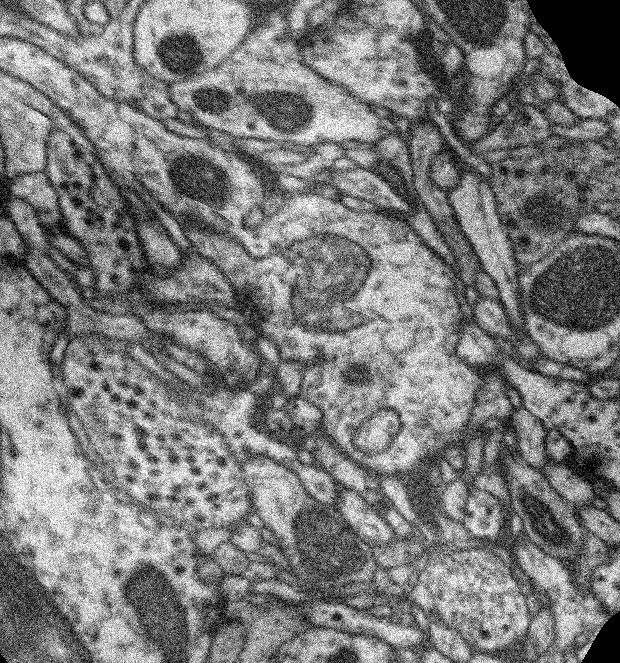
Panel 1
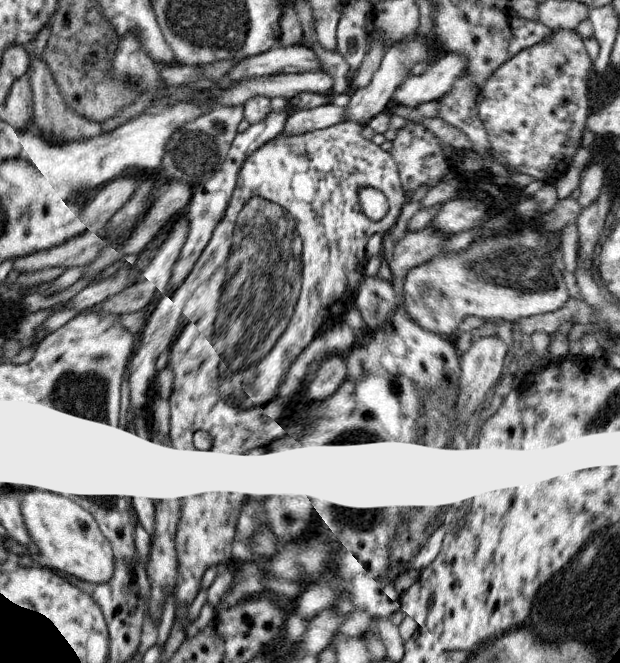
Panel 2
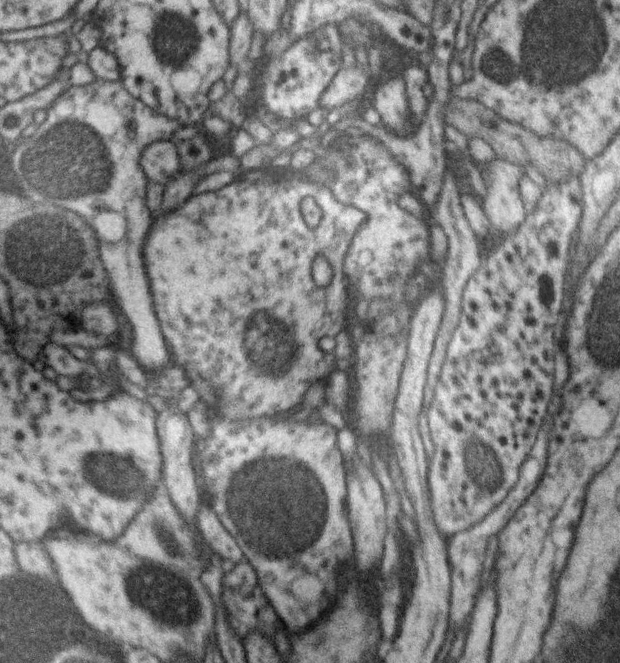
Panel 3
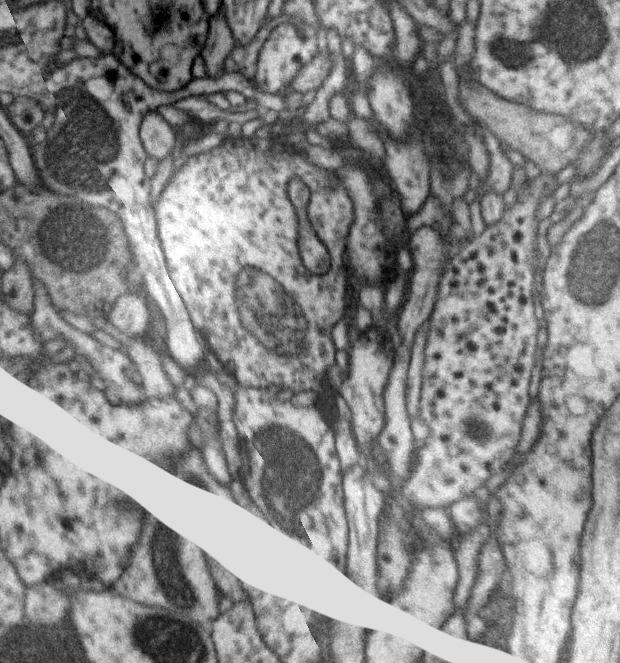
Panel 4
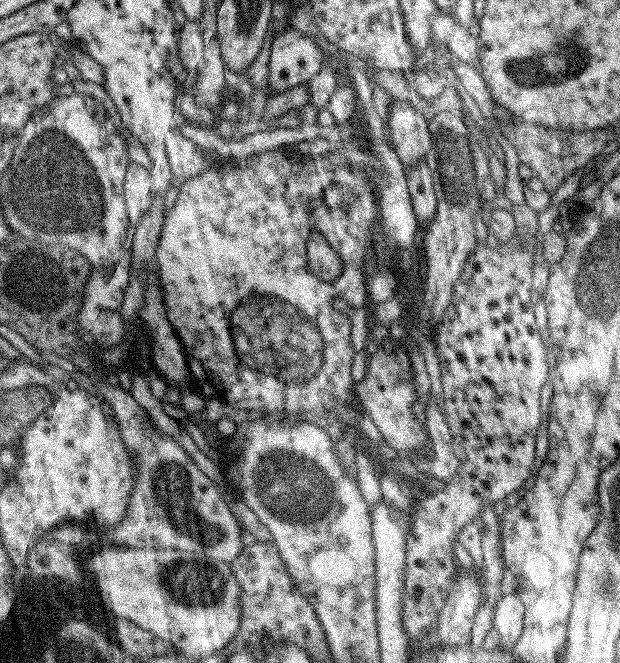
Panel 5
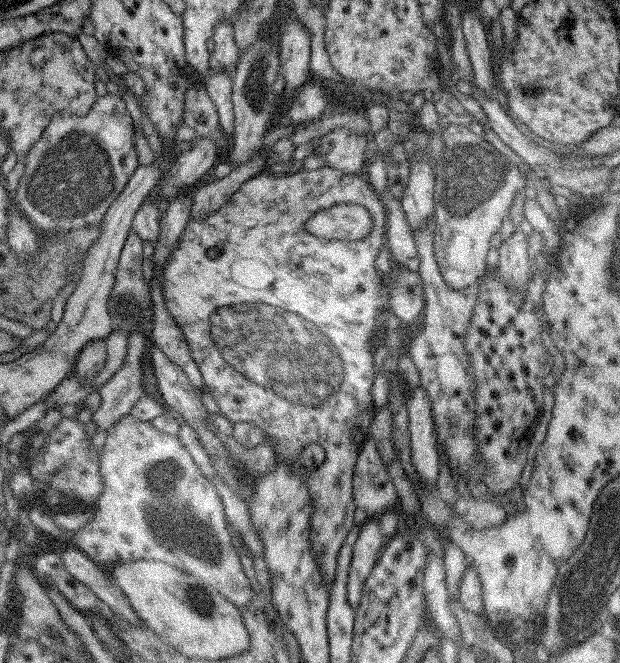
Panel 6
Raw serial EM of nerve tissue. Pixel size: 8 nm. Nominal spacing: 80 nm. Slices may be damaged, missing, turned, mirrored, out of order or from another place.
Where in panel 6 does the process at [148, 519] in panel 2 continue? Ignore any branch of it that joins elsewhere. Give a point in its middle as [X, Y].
[236, 513]

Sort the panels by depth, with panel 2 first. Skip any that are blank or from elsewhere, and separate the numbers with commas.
2, 6, 1, 5, 4, 3

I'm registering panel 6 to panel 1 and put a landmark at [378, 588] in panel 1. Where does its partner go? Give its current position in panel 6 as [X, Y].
[453, 114]

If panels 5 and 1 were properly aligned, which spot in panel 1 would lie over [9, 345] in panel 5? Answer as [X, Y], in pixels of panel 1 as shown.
[520, 145]

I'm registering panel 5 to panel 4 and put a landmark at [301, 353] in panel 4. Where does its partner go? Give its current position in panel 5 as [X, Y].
[306, 365]

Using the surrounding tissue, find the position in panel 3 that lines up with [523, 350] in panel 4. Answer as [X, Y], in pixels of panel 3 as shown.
[534, 400]

